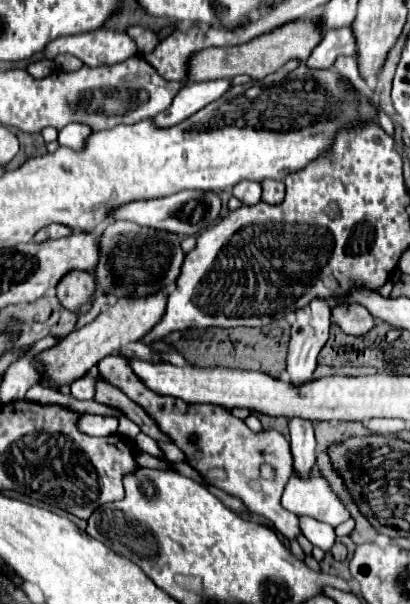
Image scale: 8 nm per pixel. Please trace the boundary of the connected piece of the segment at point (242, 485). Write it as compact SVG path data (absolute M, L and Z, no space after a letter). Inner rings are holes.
M108 355L98 363L98 371L108 383L122 389L134 403L142 405L148 415L158 421L160 429L174 439L174 443L186 453L188 463L206 479L208 485L240 497L252 513L272 521L286 537L292 537L292 533L298 531L298 521L288 521L288 513L280 505L282 489L292 475L292 455L284 435L278 431L254 433L244 421L220 405L186 403L178 397L154 393L140 381L140 377L136 377L126 357Z

